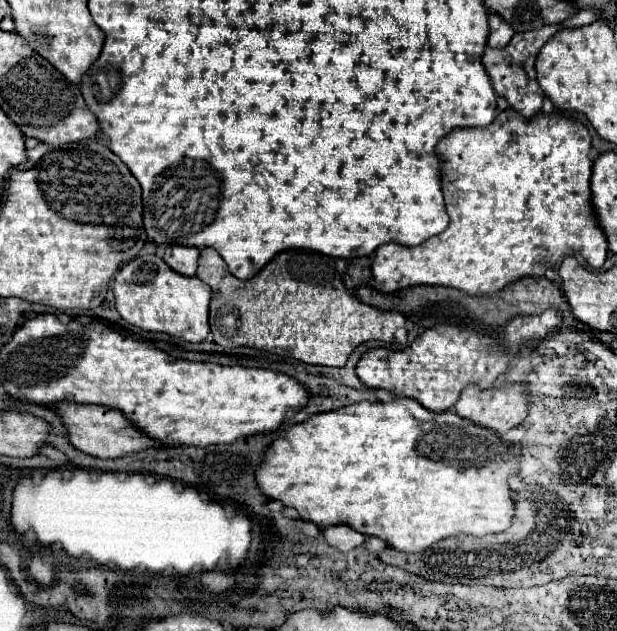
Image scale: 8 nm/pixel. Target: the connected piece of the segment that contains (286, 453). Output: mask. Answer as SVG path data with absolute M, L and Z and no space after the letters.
M395 398L391 402L359 402L351 404L339 410L321 412L307 422L291 426L285 434L281 434L273 446L269 446L269 454L265 454L265 462L261 464L261 470L257 470L257 482L265 490L265 496L273 500L281 500L285 506L293 506L299 510L301 518L315 522L317 526L331 526L331 524L349 524L357 532L365 536L379 536L389 542L395 550L423 550L433 546L435 542L441 542L449 536L459 534L473 534L473 536L487 536L495 532L503 532L511 526L515 516L515 500L509 496L509 476L517 476L521 468L521 462L515 456L515 446L505 442L497 432L491 428L485 430L485 426L479 426L467 418L461 418L459 414L447 410L447 412L431 412L423 408L413 398Z

